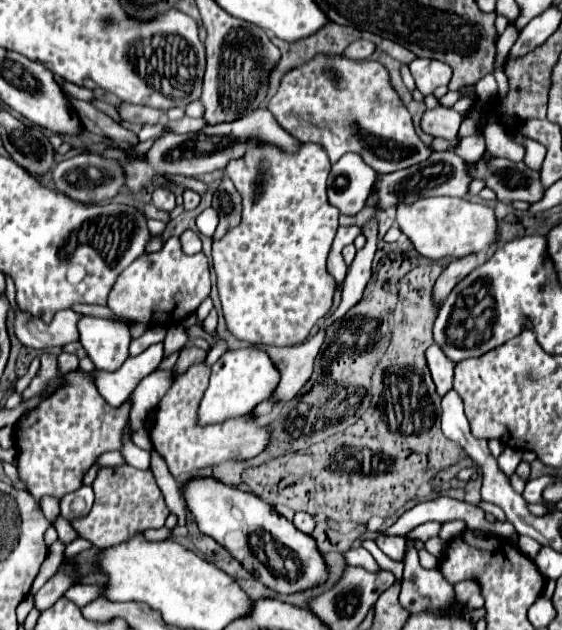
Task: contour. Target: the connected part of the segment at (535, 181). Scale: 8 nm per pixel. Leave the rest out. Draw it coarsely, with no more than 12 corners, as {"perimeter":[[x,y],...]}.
{"perimeter":[[509,159],[477,161],[499,201],[541,201],[539,171]]}

